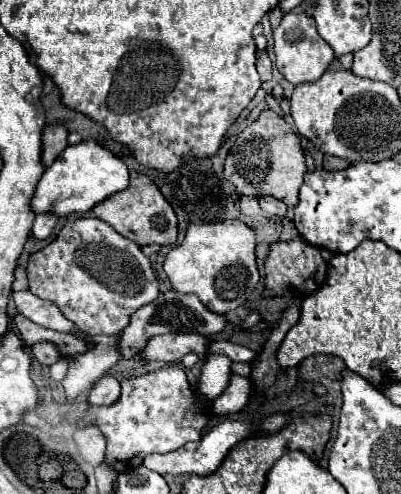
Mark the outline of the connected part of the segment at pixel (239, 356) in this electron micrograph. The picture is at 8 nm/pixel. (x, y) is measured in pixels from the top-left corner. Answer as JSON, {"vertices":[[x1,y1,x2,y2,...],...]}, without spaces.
{"vertices":[[213,342,213,344,209,344,209,352,227,354,233,362,251,362,257,358,257,352,253,352,245,346,233,344,233,342]]}

